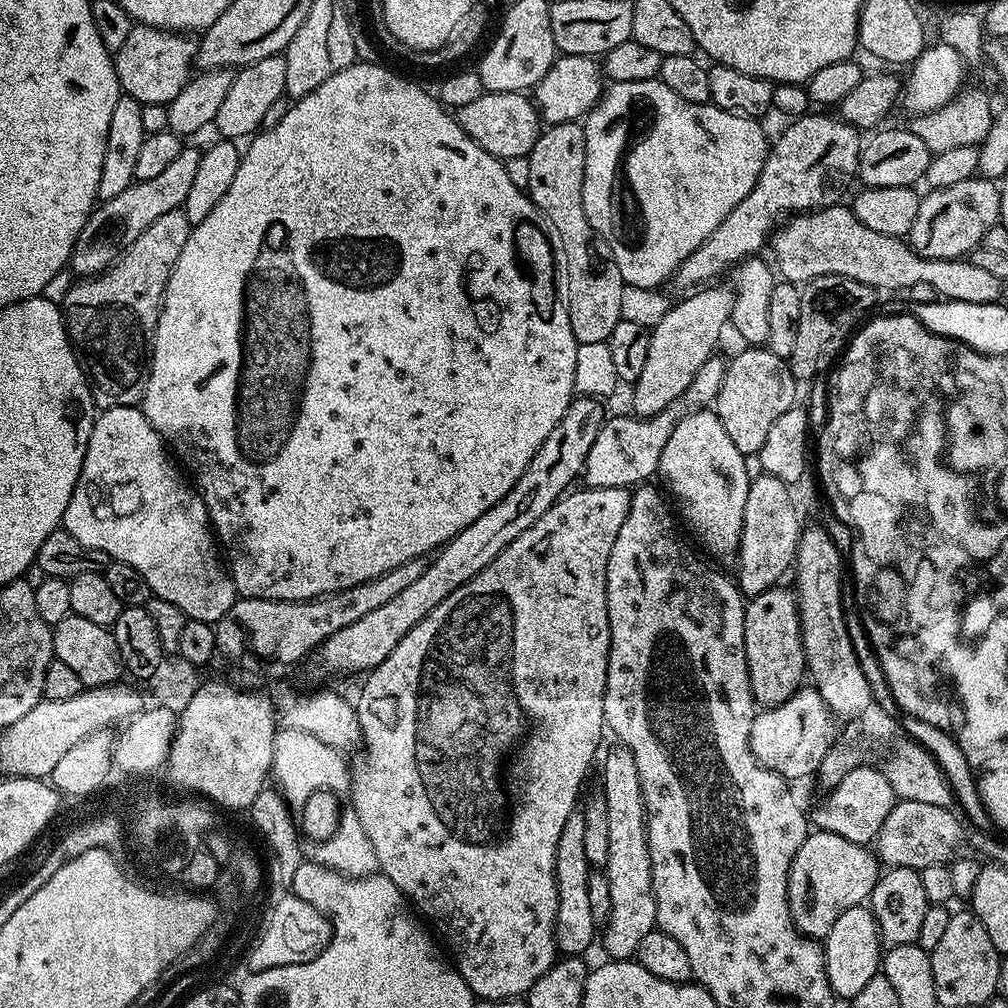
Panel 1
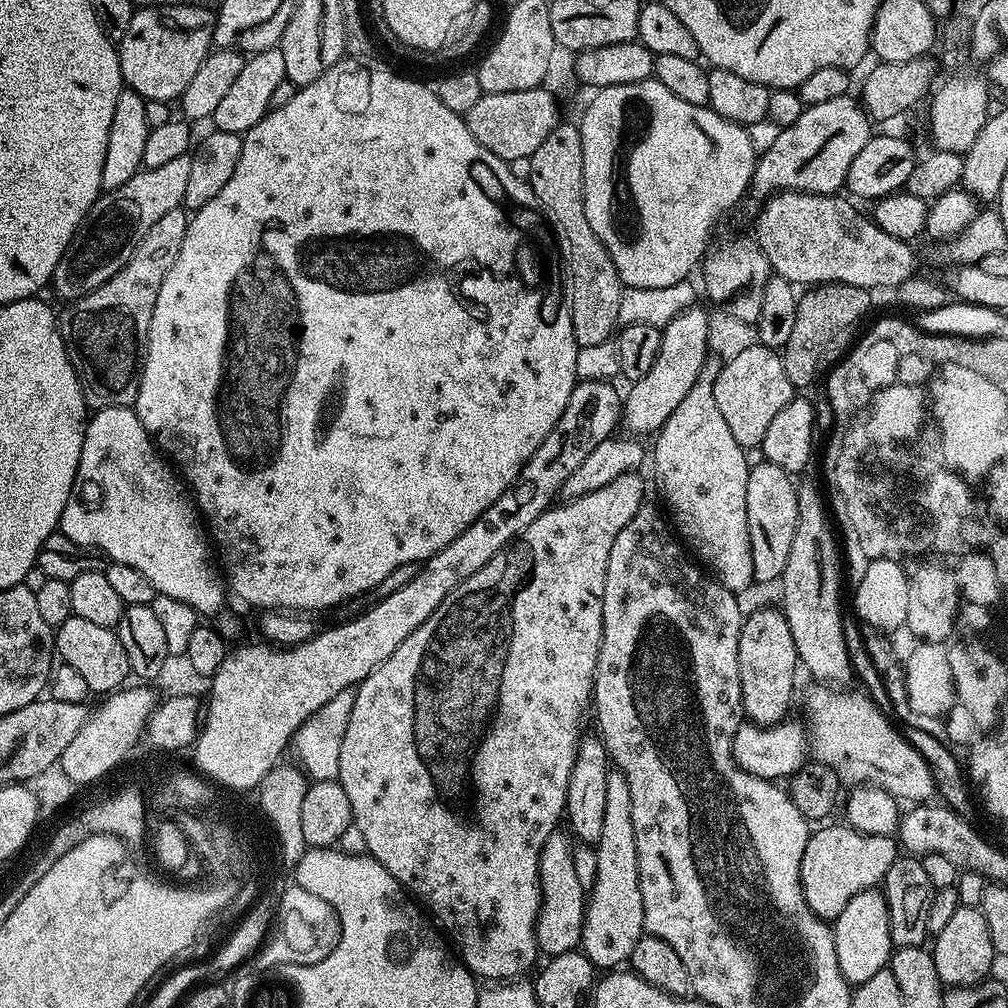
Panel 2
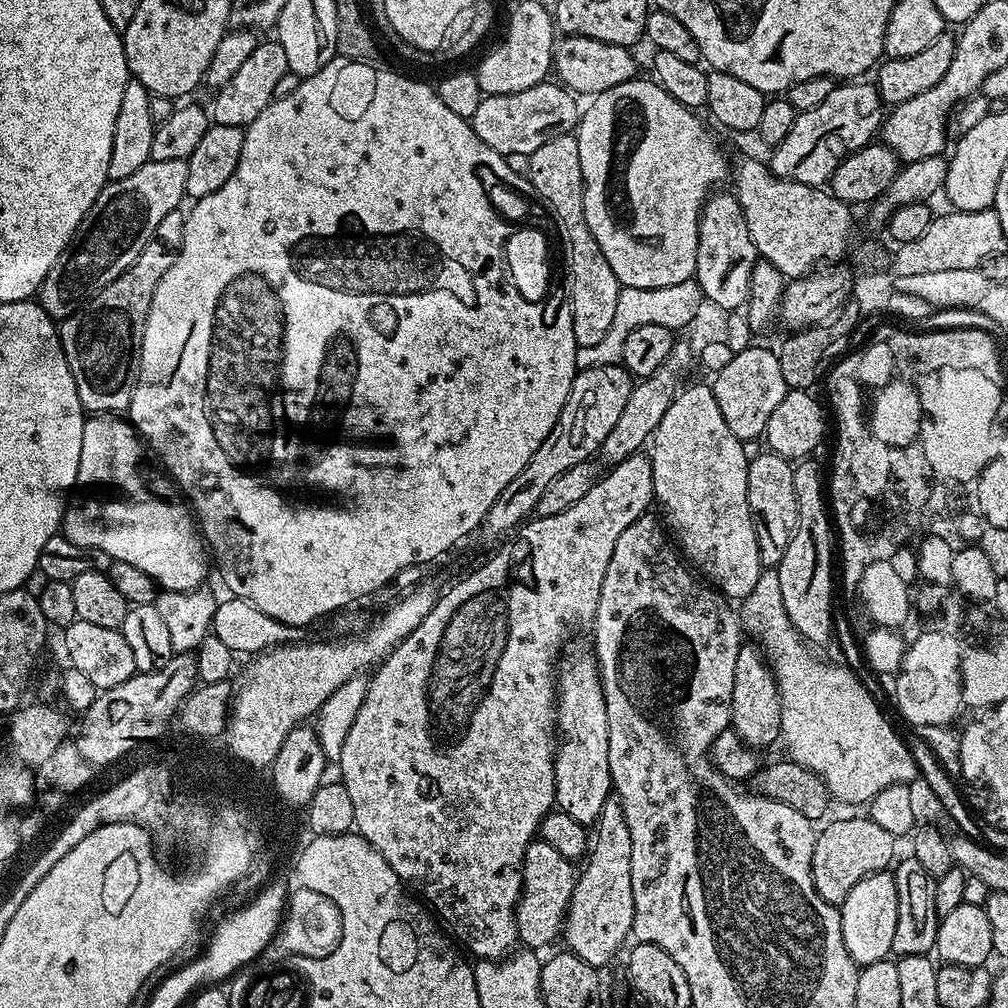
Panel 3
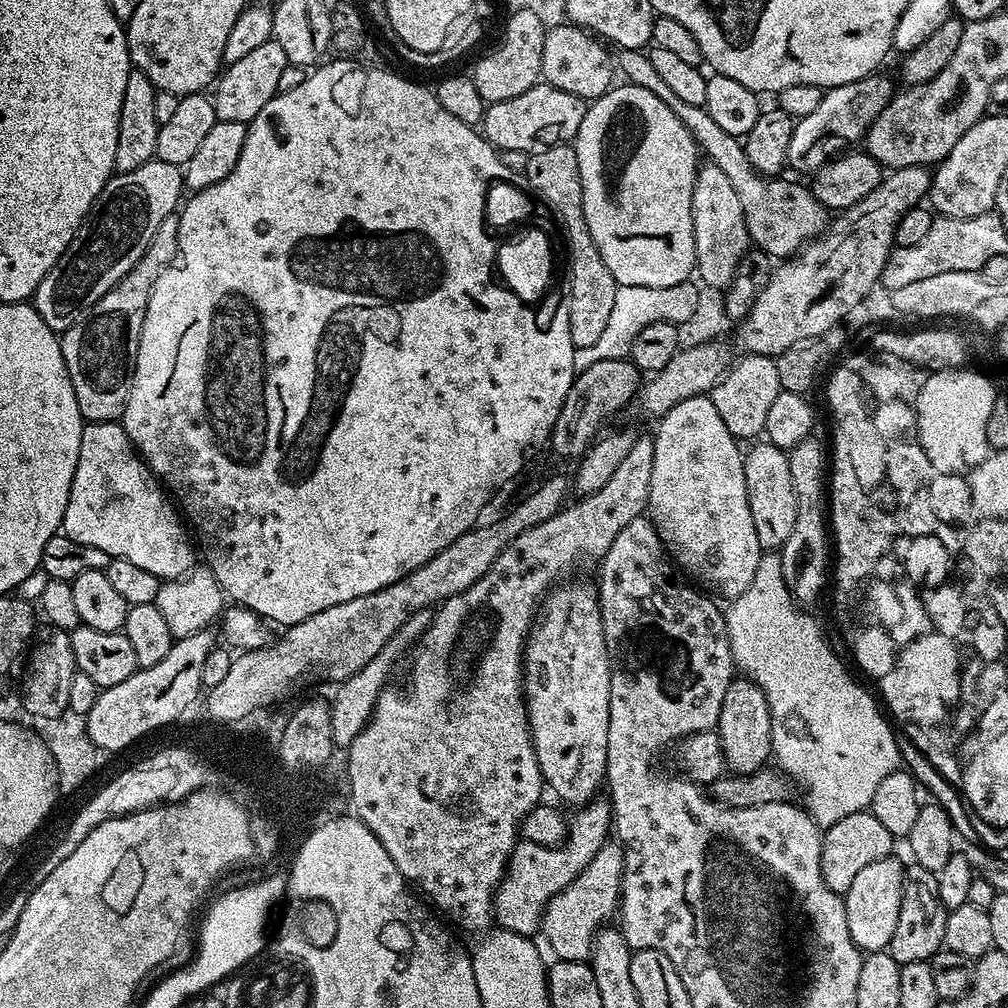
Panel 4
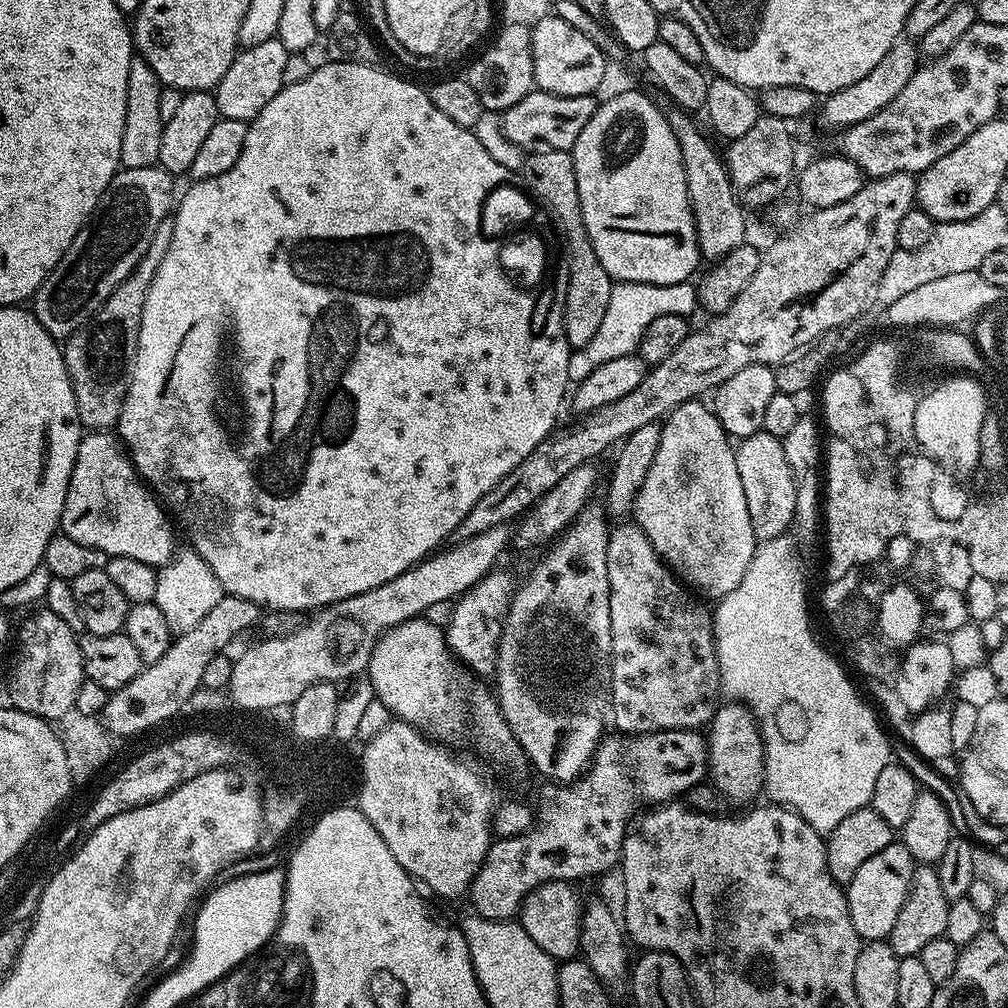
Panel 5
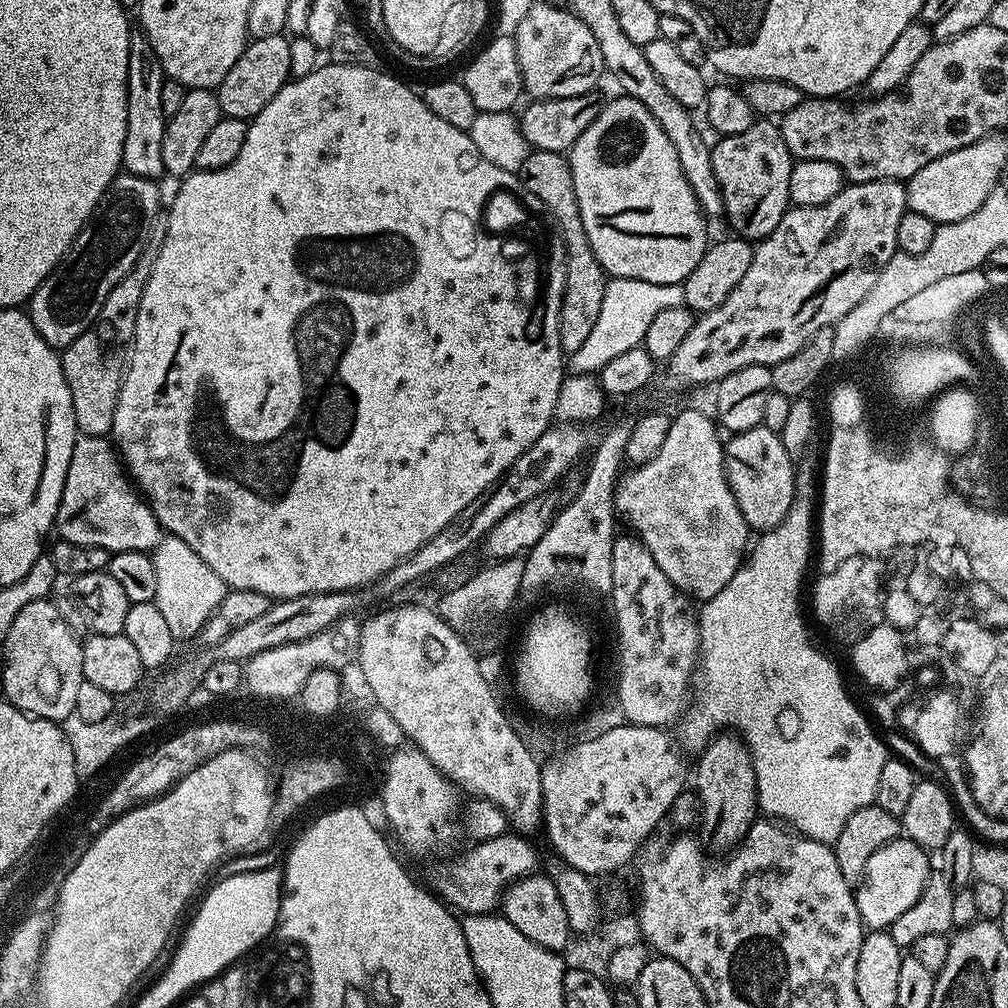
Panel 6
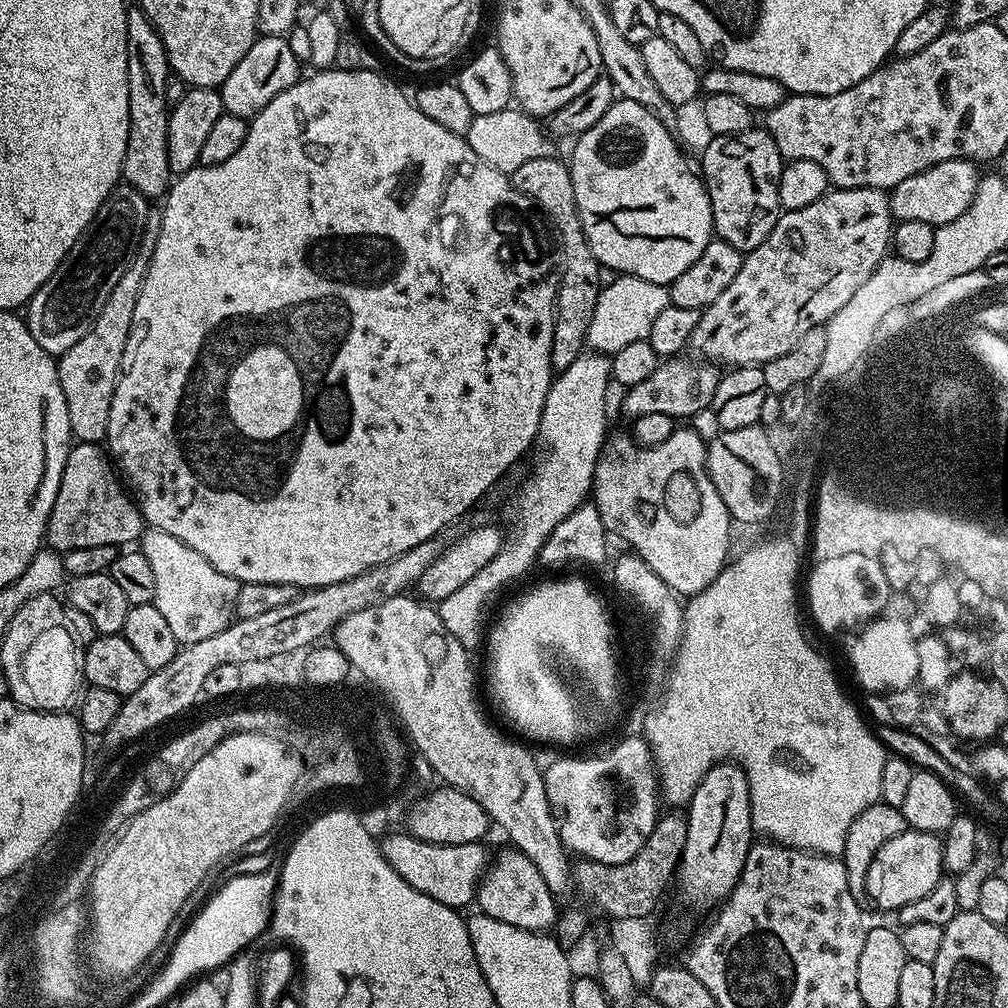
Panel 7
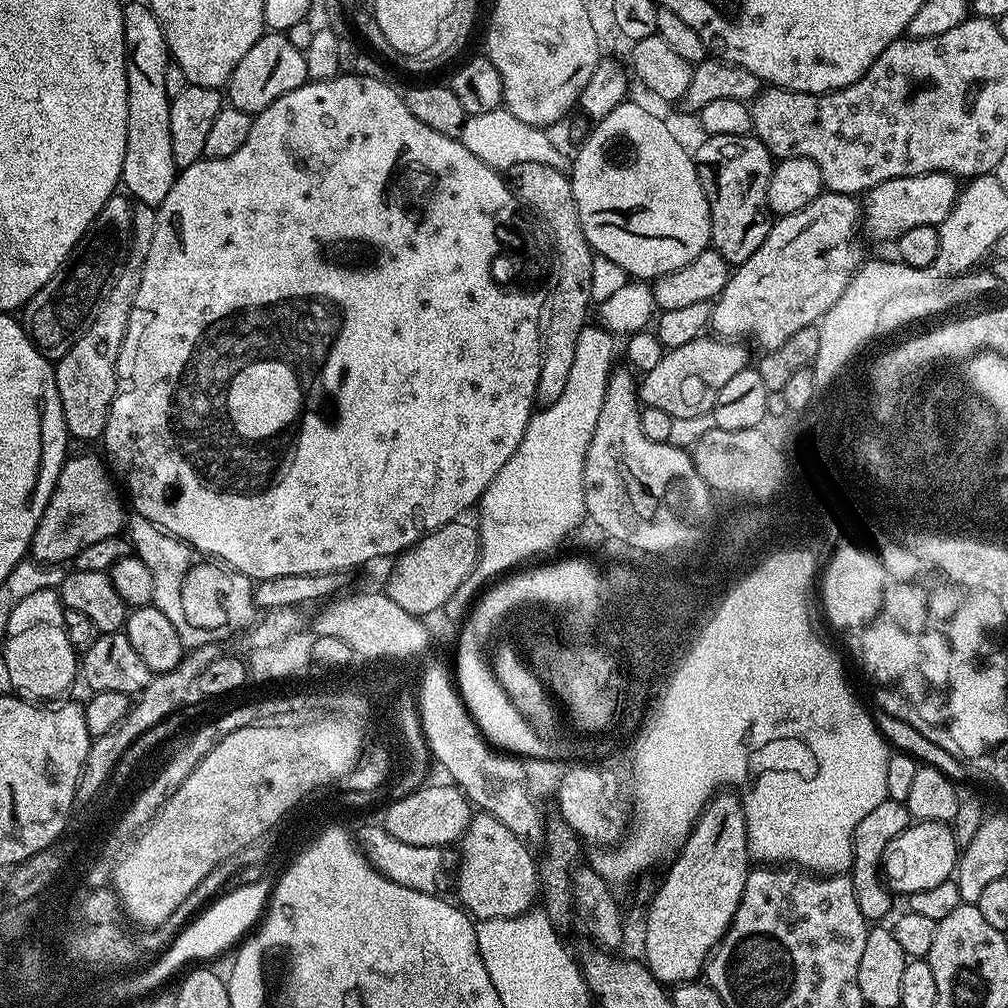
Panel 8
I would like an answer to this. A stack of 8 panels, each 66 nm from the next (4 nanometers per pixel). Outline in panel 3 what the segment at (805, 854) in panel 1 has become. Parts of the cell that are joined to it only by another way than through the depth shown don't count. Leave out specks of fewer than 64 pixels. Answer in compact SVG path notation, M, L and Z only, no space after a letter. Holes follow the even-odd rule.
M867 815L848 816L845 820L826 825L824 829L821 827L816 834L812 859L812 877L818 894L826 902L837 906L843 904L846 894L850 894L862 878L885 871L897 859L896 844L897 837Z

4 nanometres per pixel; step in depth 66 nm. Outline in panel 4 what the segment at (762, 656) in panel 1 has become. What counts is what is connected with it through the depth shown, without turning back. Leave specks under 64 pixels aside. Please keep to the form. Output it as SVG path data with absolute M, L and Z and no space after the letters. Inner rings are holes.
M733 679L726 698L722 698L722 710L714 731L720 735L727 767L733 773L750 775L765 767L772 756L772 719L766 694L750 679Z

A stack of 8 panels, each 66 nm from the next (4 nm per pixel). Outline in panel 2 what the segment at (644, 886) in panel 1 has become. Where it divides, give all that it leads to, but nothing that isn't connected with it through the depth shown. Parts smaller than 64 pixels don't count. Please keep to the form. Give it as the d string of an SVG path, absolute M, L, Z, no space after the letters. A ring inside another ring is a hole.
M619 770L609 771L606 778L606 814L602 825L602 838L594 847L598 858L598 874L594 886L586 896L580 948L597 969L616 970L623 965L620 964L623 960L624 963L631 961L634 946L645 935L630 786L623 772Z

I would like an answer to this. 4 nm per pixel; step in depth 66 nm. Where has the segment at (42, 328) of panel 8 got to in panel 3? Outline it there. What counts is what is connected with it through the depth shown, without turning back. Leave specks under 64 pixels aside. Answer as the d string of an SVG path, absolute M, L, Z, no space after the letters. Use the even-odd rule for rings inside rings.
M150 159L141 168L134 170L134 174L126 178L109 180L105 184L98 198L94 198L94 206L90 206L86 218L82 218L80 229L73 234L71 242L58 258L58 262L50 266L50 274L46 274L43 284L40 285L38 302L48 316L57 322L72 316L80 308L85 307L88 301L93 300L98 293L106 290L106 286L110 286L114 278L121 276L136 261L138 254L142 254L146 242L152 240L154 230L158 230L158 222L162 222L162 218L170 214L170 210L181 207L180 200L185 199L187 165L187 160L158 162Z

